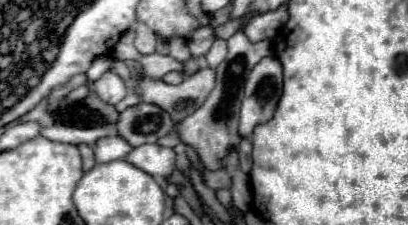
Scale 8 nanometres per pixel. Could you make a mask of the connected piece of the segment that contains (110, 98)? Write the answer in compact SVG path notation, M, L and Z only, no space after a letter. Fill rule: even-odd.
M107 71L99 81L95 81L93 87L95 87L95 93L105 103L111 103L111 105L117 105L127 95L125 81L117 73L113 73L113 71Z

